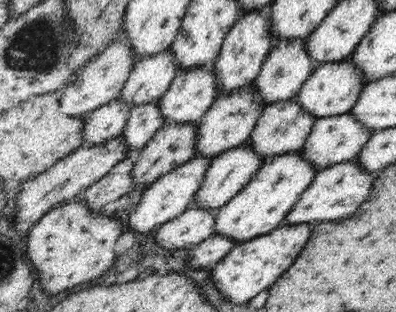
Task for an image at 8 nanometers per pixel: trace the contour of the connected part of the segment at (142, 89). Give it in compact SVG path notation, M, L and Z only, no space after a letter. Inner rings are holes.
M173 47L143 56L133 66L121 90L121 99L134 103L134 106L160 100L180 69Z

